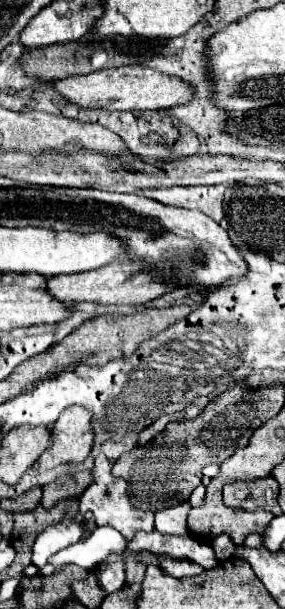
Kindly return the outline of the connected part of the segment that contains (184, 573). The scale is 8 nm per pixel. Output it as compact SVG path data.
M155 555L159 567L167 573L167 575L173 575L173 577L193 577L193 575L199 575L203 569L193 563L193 561L183 561L183 559L171 559L171 557L165 557L165 555Z

